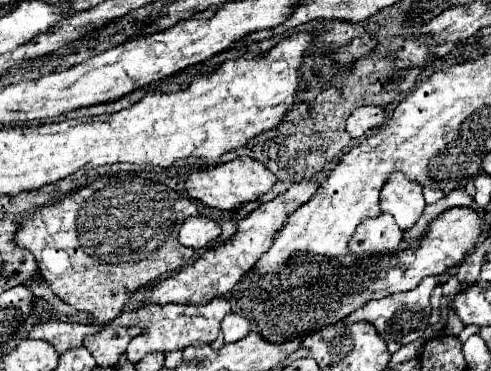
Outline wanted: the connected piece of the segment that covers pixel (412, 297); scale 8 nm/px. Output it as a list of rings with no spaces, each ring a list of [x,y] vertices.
[[[425,277],[421,285],[417,285],[413,291],[407,293],[397,293],[393,297],[385,297],[379,301],[369,301],[365,307],[357,309],[355,313],[351,313],[347,319],[343,319],[343,325],[351,325],[351,323],[359,323],[359,321],[367,321],[371,323],[377,333],[381,335],[381,339],[385,343],[399,343],[399,345],[407,345],[413,343],[415,339],[419,339],[427,327],[429,315],[431,315],[431,305],[429,305],[429,297],[433,293],[433,287],[439,283],[437,277]]]

